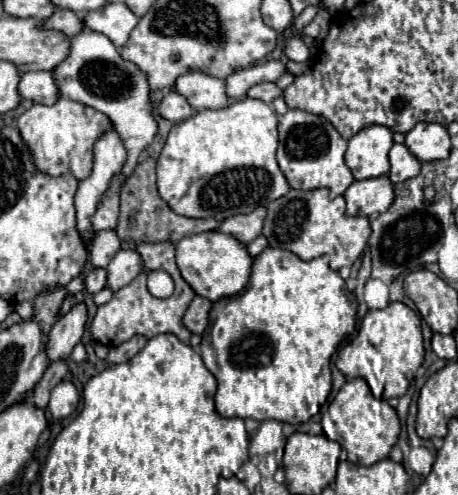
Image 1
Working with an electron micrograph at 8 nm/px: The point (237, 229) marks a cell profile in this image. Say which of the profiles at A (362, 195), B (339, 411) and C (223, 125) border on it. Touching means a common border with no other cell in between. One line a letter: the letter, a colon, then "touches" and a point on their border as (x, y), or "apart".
A: apart
B: apart
C: touches (245, 213)

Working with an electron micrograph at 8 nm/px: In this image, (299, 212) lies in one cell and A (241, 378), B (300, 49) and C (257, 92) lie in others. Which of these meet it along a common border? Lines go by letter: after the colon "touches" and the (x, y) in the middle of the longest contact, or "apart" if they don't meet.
A: touches (307, 260)
B: apart
C: apart

